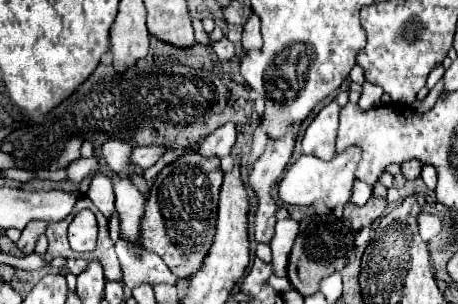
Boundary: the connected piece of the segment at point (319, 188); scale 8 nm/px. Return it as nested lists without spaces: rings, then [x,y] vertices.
[[[355,145],[347,147],[343,153],[337,153],[331,161],[323,161],[311,155],[301,155],[281,179],[279,197],[291,205],[311,205],[315,201],[323,201],[329,209],[341,209],[351,199],[359,157],[361,157],[361,149]]]

